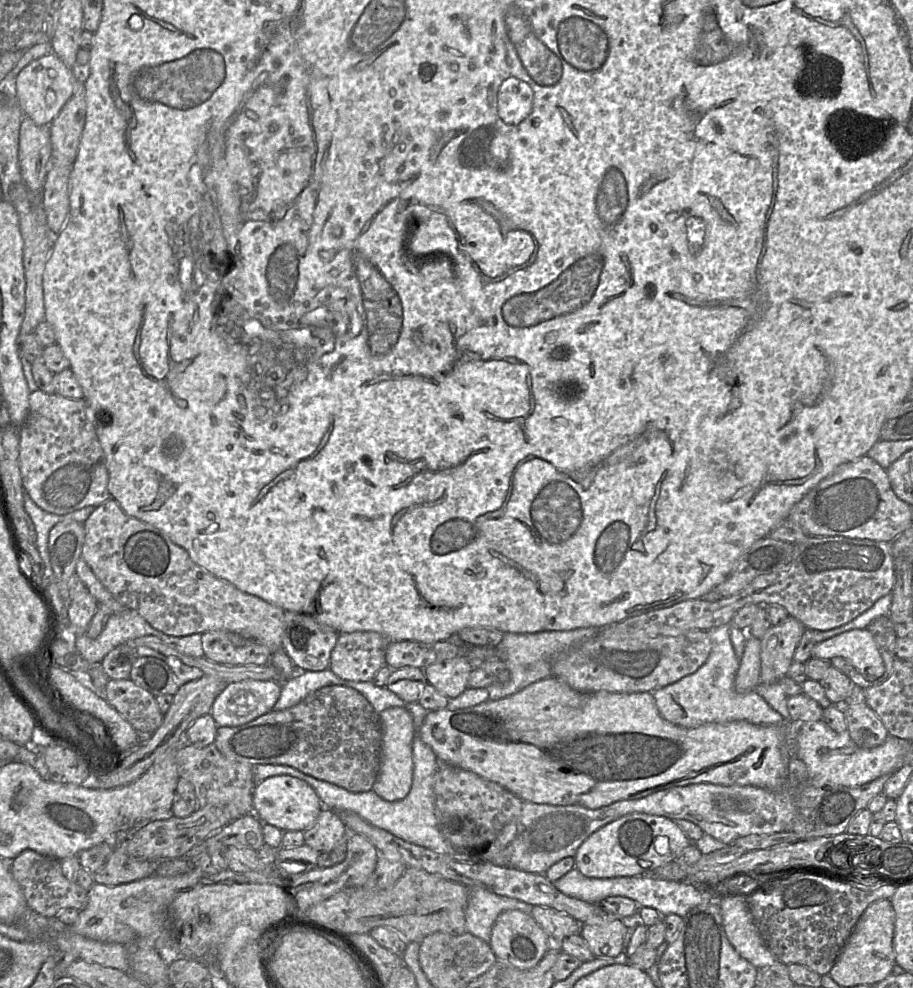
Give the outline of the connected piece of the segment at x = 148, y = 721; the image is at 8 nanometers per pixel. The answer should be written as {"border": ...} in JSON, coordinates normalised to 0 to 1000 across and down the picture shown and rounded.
{"border":[[[119,686],[113,704],[154,745],[166,744],[179,730],[170,704],[143,687]]]}

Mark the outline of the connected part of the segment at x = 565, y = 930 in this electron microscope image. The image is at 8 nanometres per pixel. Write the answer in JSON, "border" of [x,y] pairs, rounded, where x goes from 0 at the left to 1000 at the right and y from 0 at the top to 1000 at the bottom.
{"border":[[[584,917],[581,926],[606,954],[613,954],[623,947],[636,944],[637,935],[606,919]]]}

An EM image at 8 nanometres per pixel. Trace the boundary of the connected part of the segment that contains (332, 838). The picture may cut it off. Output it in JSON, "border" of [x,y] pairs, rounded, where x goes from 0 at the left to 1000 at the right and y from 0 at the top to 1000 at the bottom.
{"border":[[[354,816],[343,836],[333,841],[333,854],[355,863],[364,860],[381,844],[369,822]]]}

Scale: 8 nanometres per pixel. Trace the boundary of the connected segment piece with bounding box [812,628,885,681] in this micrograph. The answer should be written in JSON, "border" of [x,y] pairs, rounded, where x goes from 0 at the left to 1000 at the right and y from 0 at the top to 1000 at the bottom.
{"border":[[[950,636],[915,643],[893,652],[889,657],[892,666],[909,669],[917,664],[929,667],[953,689],[962,687],[969,679],[961,652]]]}

